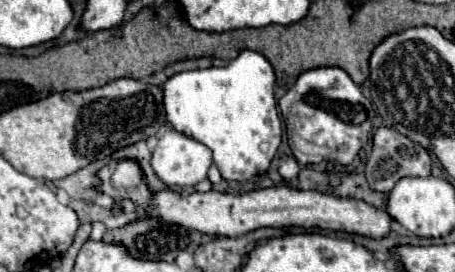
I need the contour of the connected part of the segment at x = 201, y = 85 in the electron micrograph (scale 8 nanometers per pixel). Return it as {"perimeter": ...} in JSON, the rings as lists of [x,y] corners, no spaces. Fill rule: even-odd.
{"perimeter":[[[241,50],[227,66],[171,76],[163,84],[167,122],[175,130],[209,146],[213,162],[225,180],[245,182],[267,172],[281,144],[283,124],[273,88],[275,72],[269,60],[255,50]]]}

